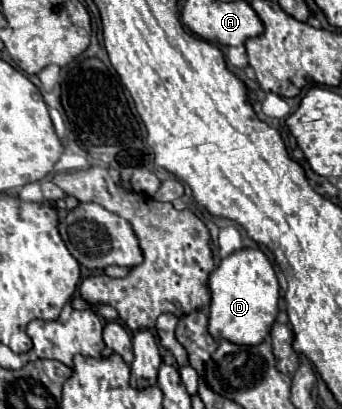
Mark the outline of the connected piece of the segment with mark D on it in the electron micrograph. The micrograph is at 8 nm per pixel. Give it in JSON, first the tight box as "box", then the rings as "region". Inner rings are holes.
{"box":[207,248,279,346],"region":[[[241,248],[223,258],[209,276],[209,290],[211,308],[207,328],[211,336],[247,346],[263,342],[279,312],[279,282],[269,258],[259,248]]]}

